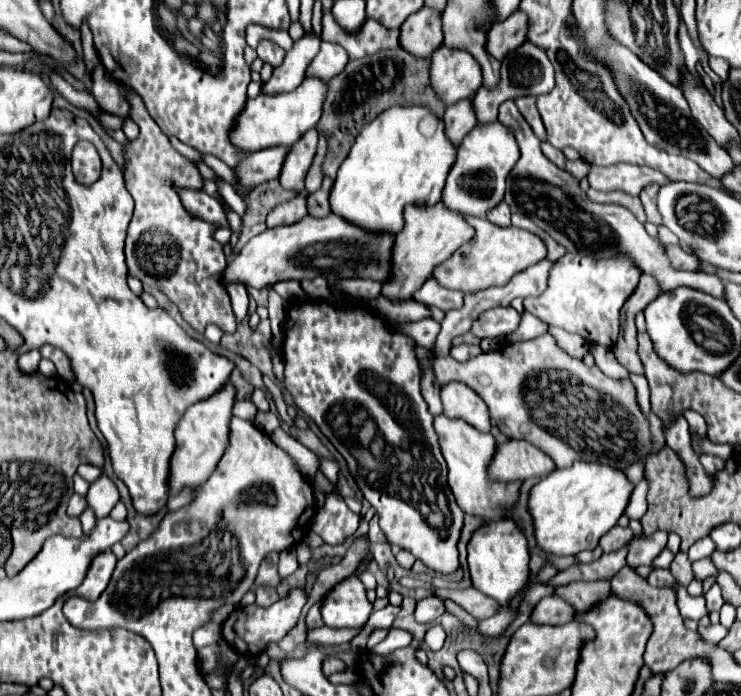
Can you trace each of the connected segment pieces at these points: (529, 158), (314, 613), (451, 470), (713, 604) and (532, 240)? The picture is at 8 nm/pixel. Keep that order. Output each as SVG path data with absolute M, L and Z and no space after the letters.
M506 100L500 106L498 120L506 124L510 132L514 132L514 138L518 140L520 148L520 160L508 174L508 186L504 196L504 202L510 206L512 212L528 216L536 226L548 232L568 252L572 248L586 252L590 256L600 256L600 250L604 256L604 252L608 252L610 248L612 252L626 252L628 256L634 258L634 262L638 264L638 268L642 268L642 272L652 274L654 278L658 278L658 282L668 282L668 290L686 284L716 298L724 298L724 286L718 276L710 276L704 272L674 270L668 258L664 256L660 240L650 238L644 226L634 218L634 214L628 208L622 208L618 204L596 204L588 200L586 192L580 188L580 182L574 180L574 176L570 176L568 172L562 172L542 154L540 140L534 136L532 128L518 112L514 100Z
M322 600L316 606L310 608L310 612L306 616L306 628L308 630L316 630L316 628L322 628L324 626L324 622L320 620L320 606L322 606Z
M440 414L434 418L434 428L436 428L436 434L438 434L438 442L440 442L440 448L442 448L442 454L444 454L444 460L448 464L448 486L452 488L454 496L456 496L456 502L458 506L468 512L468 514L474 514L474 516L482 516L486 522L488 520L496 520L500 516L504 516L504 508L506 506L512 506L518 498L518 490L520 490L520 482L490 482L488 478L488 464L496 452L496 440L492 434L484 434L484 432L478 432L474 426L466 424L464 420L450 420L446 414Z
M714 584L706 594L704 594L708 612L719 611L724 604L722 594L720 594L720 586Z
M466 216L466 222L476 230L474 238L466 242L462 248L458 248L450 260L442 262L434 268L434 278L438 284L446 288L458 288L462 292L472 292L478 288L490 288L490 286L504 286L514 274L526 270L528 266L536 264L546 256L544 242L522 228L500 228L488 220Z

